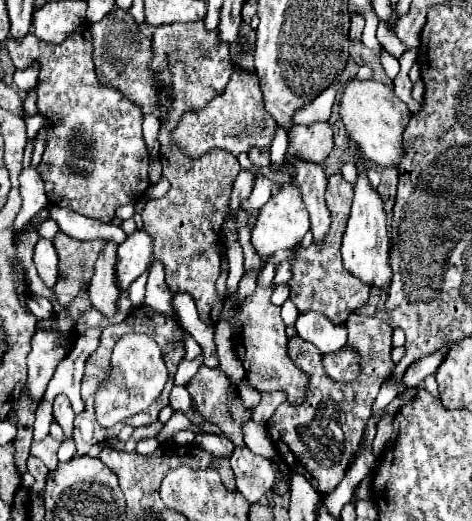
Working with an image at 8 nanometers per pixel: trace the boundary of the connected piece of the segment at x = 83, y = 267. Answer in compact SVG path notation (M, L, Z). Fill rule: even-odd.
M61 231L55 235L53 243L55 243L55 249L59 251L59 259L61 259L59 285L55 285L53 289L57 293L59 303L67 307L85 287L81 273L83 271L93 273L95 259L103 251L107 241L79 241L79 239L71 239L69 235L65 235Z

